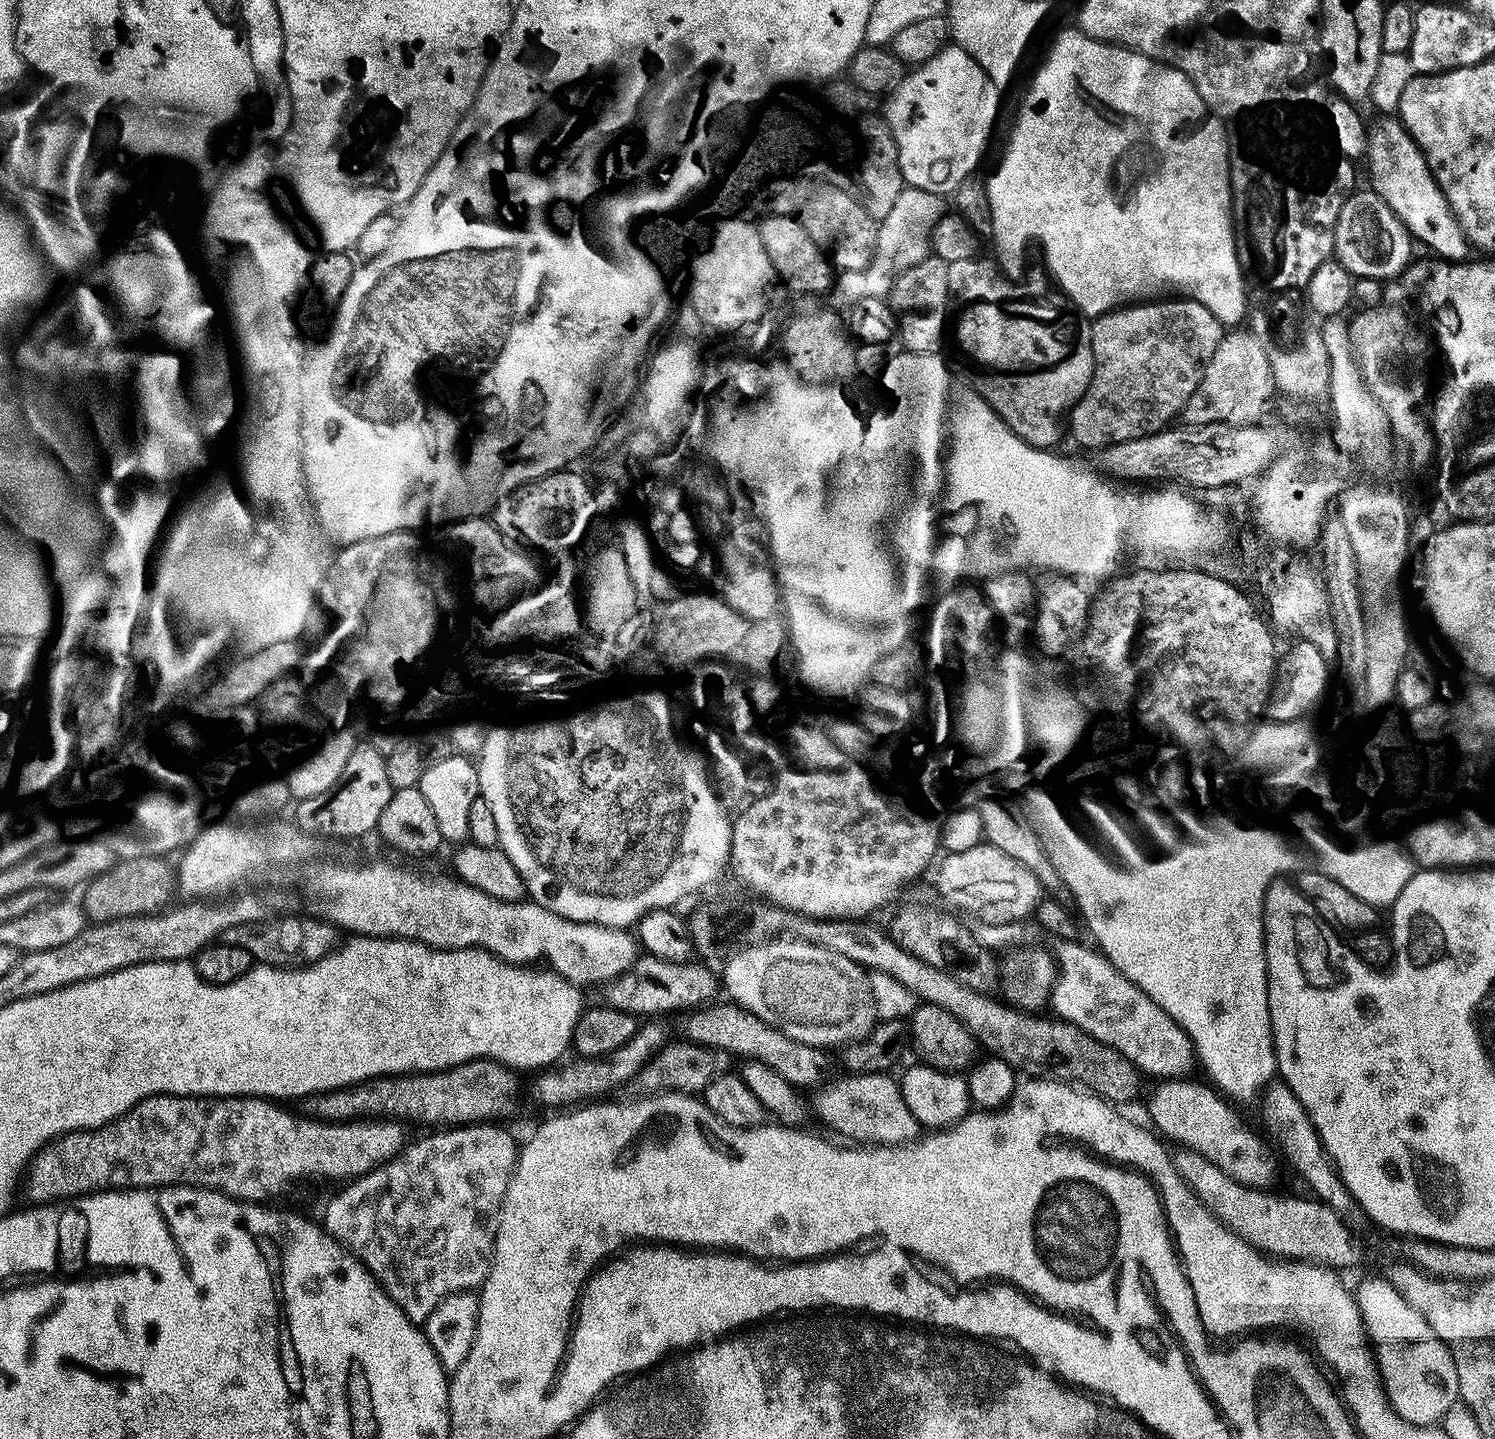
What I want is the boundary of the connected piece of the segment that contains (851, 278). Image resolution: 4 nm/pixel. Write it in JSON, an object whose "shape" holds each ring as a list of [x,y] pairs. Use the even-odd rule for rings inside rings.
{"shape":[[[905,187],[904,193],[892,208],[883,213],[880,220],[880,237],[873,260],[859,272],[841,271],[834,280],[834,291],[841,296],[841,301],[851,302],[858,298],[887,297],[896,276],[910,266],[922,262],[930,255],[932,231],[940,225],[946,215],[945,197],[939,192],[927,192],[922,188]]]}

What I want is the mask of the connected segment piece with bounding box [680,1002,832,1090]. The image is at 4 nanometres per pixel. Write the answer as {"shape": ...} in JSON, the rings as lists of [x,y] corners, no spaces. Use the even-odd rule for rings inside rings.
{"shape":[[[716,1002],[697,1007],[687,1013],[689,1016],[680,1024],[681,1030],[684,1031],[683,1039],[685,1041],[705,1044],[708,1048],[717,1049],[721,1053],[734,1052],[738,1054],[737,1057],[747,1060],[766,1062],[766,1066],[778,1070],[778,1074],[782,1074],[782,1078],[786,1078],[802,1090],[806,1090],[810,1084],[819,1086],[829,1079],[828,1071],[832,1068],[832,1060],[827,1056],[829,1053],[823,1047],[807,1045],[787,1037],[781,1029],[768,1025],[757,1015],[752,1014],[750,1010],[746,1010],[738,1004],[733,1002],[714,1003]]]}

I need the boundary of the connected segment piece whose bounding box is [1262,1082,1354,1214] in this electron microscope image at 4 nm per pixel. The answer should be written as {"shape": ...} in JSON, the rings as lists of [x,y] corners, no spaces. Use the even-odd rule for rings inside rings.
{"shape":[[[1272,1082],[1265,1087],[1262,1093],[1264,1100],[1264,1116],[1268,1119],[1270,1127],[1276,1131],[1276,1140],[1280,1143],[1280,1148],[1284,1151],[1292,1168],[1312,1187],[1311,1195],[1324,1204],[1329,1204],[1335,1212],[1348,1214],[1353,1211],[1354,1201],[1351,1194],[1346,1190],[1342,1178],[1337,1174],[1335,1166],[1328,1155],[1324,1153],[1322,1142],[1310,1122],[1306,1110],[1288,1085],[1283,1082]]]}

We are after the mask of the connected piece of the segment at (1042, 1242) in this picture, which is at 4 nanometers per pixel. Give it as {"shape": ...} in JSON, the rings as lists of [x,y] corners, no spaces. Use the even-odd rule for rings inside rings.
{"shape":[[[1056,1176],[1052,1184],[1044,1184],[1044,1192],[1036,1196],[1036,1208],[1033,1216],[1028,1220],[1028,1232],[1032,1232],[1032,1252],[1036,1252],[1036,1260],[1044,1264],[1044,1272],[1052,1272],[1056,1280],[1064,1280],[1064,1284],[1088,1284],[1088,1280],[1096,1280],[1096,1276],[1104,1276],[1116,1260],[1120,1260],[1120,1208],[1116,1208],[1116,1200],[1096,1184],[1096,1180],[1088,1180],[1088,1176]]]}

